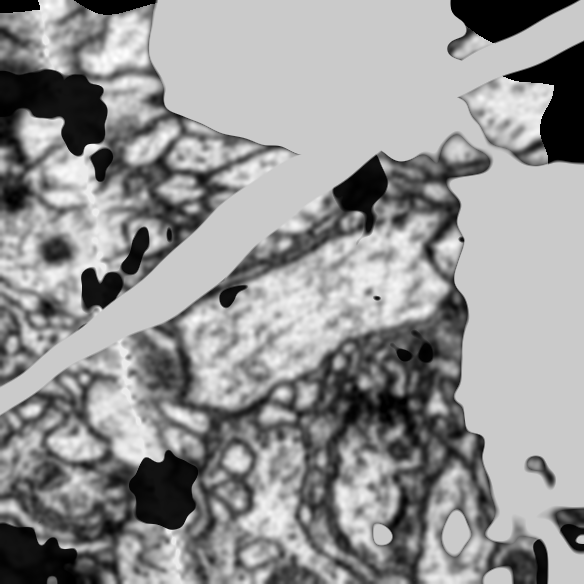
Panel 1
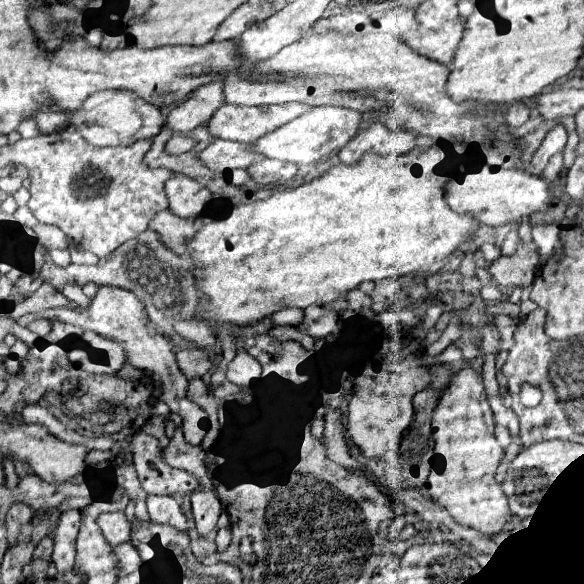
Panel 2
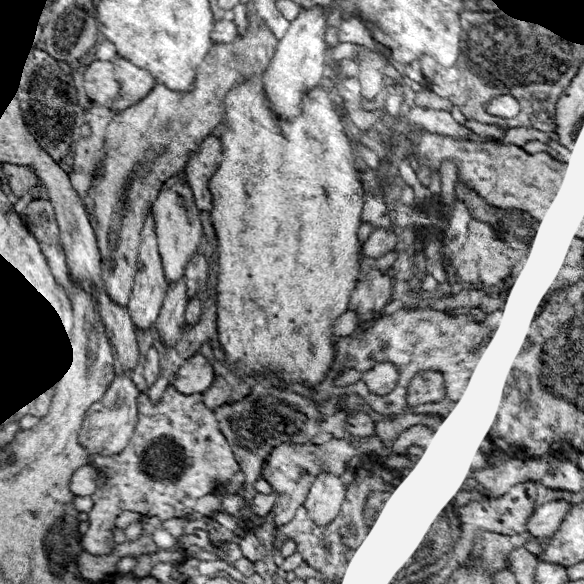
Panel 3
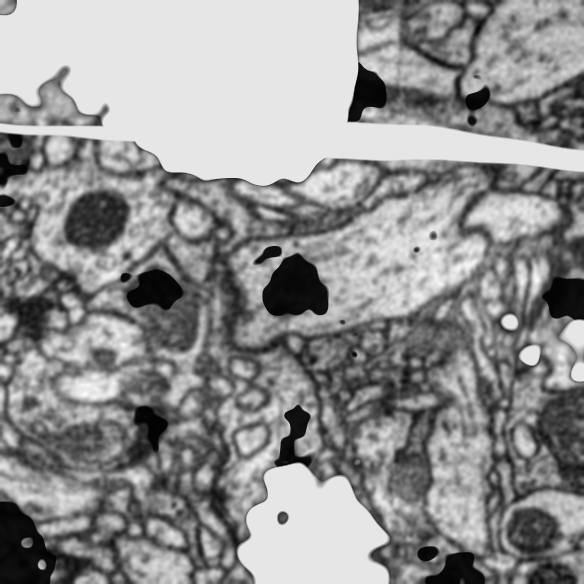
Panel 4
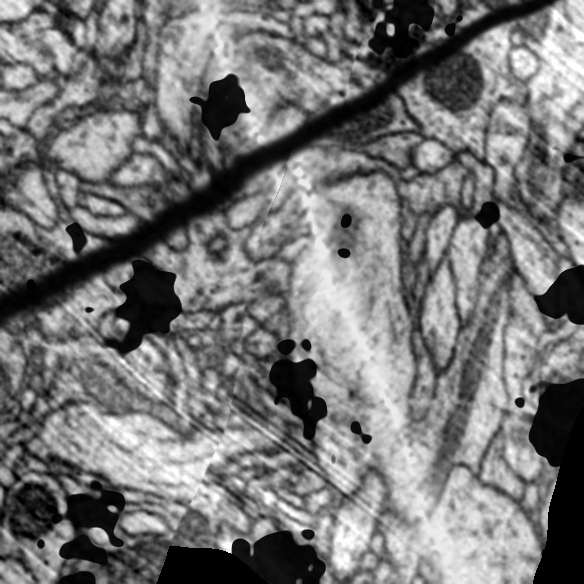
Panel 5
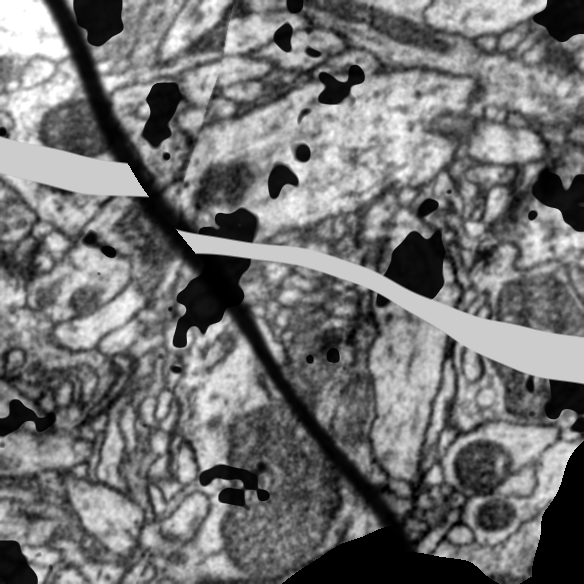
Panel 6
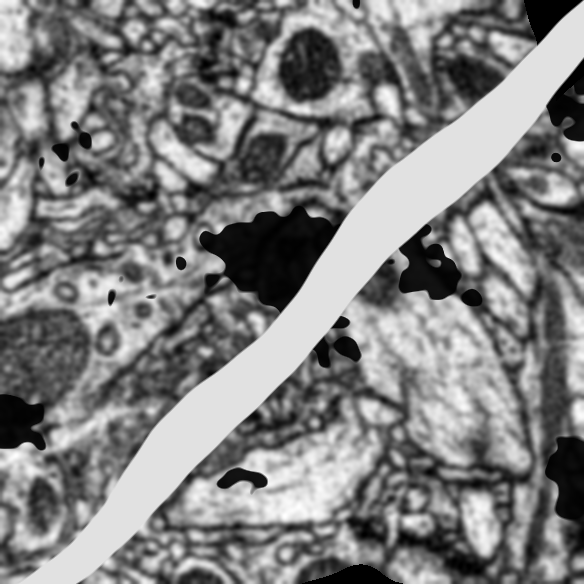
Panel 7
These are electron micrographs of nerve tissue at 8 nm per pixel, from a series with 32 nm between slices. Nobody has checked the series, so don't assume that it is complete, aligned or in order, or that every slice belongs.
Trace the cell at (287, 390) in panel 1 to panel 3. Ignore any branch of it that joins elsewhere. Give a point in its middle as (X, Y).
(347, 323)

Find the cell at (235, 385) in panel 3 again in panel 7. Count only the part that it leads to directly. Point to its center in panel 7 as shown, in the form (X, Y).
(305, 167)

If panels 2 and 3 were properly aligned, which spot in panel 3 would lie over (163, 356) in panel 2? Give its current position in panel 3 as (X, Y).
(342, 446)

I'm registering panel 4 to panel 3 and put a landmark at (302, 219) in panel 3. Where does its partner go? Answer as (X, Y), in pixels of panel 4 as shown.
(379, 277)

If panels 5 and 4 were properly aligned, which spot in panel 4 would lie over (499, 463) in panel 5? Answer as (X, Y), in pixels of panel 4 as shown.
(450, 44)

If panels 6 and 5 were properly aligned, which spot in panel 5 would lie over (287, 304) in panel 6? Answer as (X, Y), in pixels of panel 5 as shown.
(210, 351)

